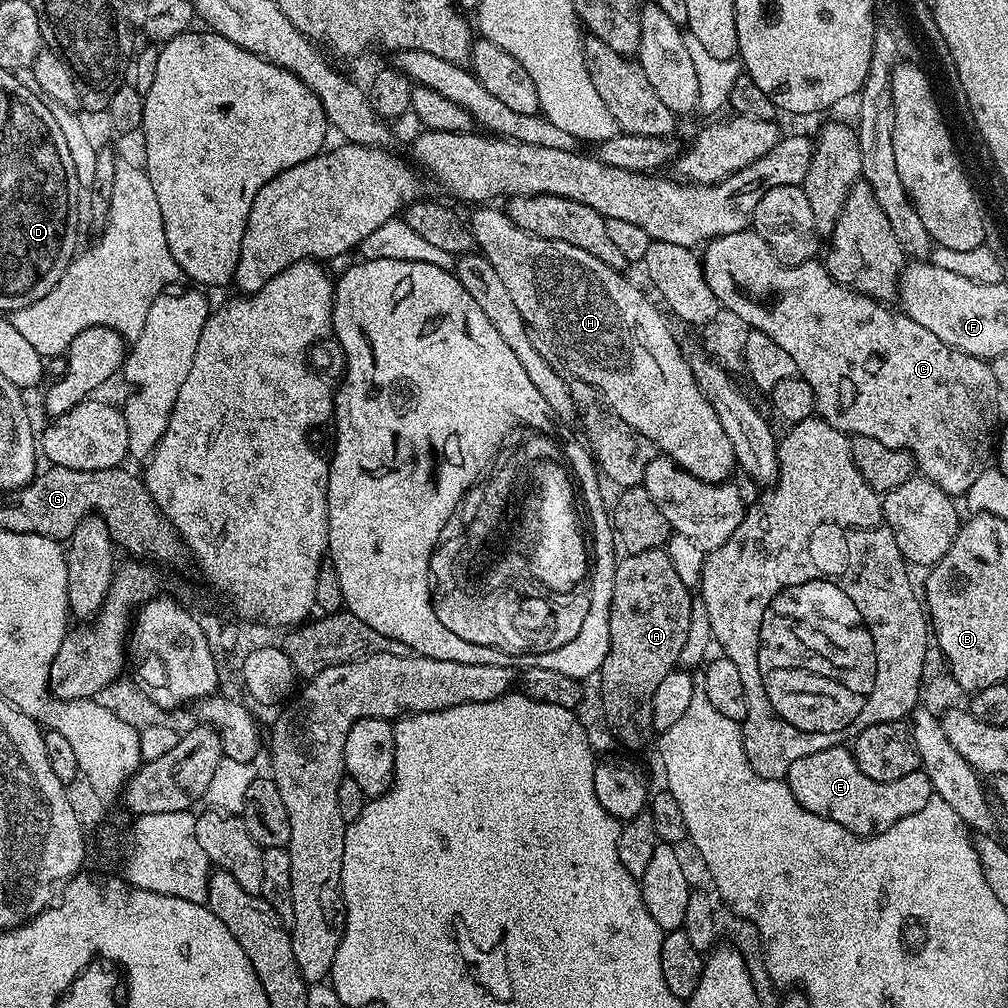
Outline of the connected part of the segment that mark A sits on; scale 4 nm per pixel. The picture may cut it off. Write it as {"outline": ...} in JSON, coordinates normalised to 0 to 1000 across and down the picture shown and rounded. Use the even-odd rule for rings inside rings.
{"outline":[[[659,544],[628,548],[611,561],[605,597],[605,641],[593,676],[599,714],[623,742],[635,742],[646,730],[648,733],[649,685],[674,660],[671,658],[683,639],[687,591]]]}

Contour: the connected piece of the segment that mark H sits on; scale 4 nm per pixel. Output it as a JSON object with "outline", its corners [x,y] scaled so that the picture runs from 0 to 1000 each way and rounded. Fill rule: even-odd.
{"outline":[[[476,204],[469,210],[472,211],[469,212],[468,218],[466,217],[466,225],[471,245],[486,260],[486,264],[490,264],[490,269],[494,272],[494,276],[498,276],[499,282],[502,283],[502,289],[506,291],[506,296],[510,299],[510,304],[514,304],[514,312],[518,312],[518,315],[524,320],[525,326],[533,334],[540,333],[541,339],[567,364],[567,369],[571,372],[570,376],[587,382],[595,390],[598,400],[606,408],[611,409],[613,415],[617,415],[617,419],[621,419],[628,427],[636,429],[641,435],[645,435],[651,439],[652,445],[658,451],[664,452],[674,464],[680,464],[685,470],[692,473],[693,476],[699,476],[705,480],[719,479],[725,473],[722,471],[725,470],[726,466],[728,468],[728,465],[731,463],[728,442],[720,435],[708,403],[705,402],[697,387],[690,381],[690,375],[687,370],[684,354],[681,352],[680,347],[678,349],[675,346],[675,341],[671,338],[670,331],[663,326],[663,321],[659,318],[658,312],[643,299],[642,292],[633,283],[626,282],[619,270],[611,270],[605,264],[601,264],[601,260],[593,260],[593,256],[589,256],[589,252],[585,252],[581,248],[573,248],[573,244],[565,244],[565,240],[539,238],[514,224],[510,224],[508,218],[504,215],[503,209],[496,207],[495,210],[492,204]]]}

